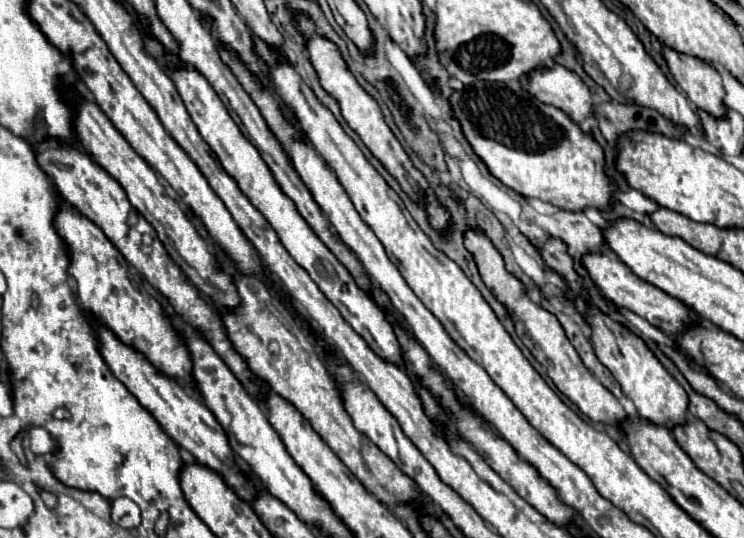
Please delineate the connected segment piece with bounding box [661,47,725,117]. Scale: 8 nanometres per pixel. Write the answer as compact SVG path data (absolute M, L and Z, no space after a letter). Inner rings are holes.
M663 47L661 53L663 59L667 61L671 75L675 77L679 87L687 93L689 101L695 107L709 111L711 115L721 117L725 113L725 105L723 105L725 89L719 71L713 65L705 63L703 59L679 53L671 47L667 49Z

